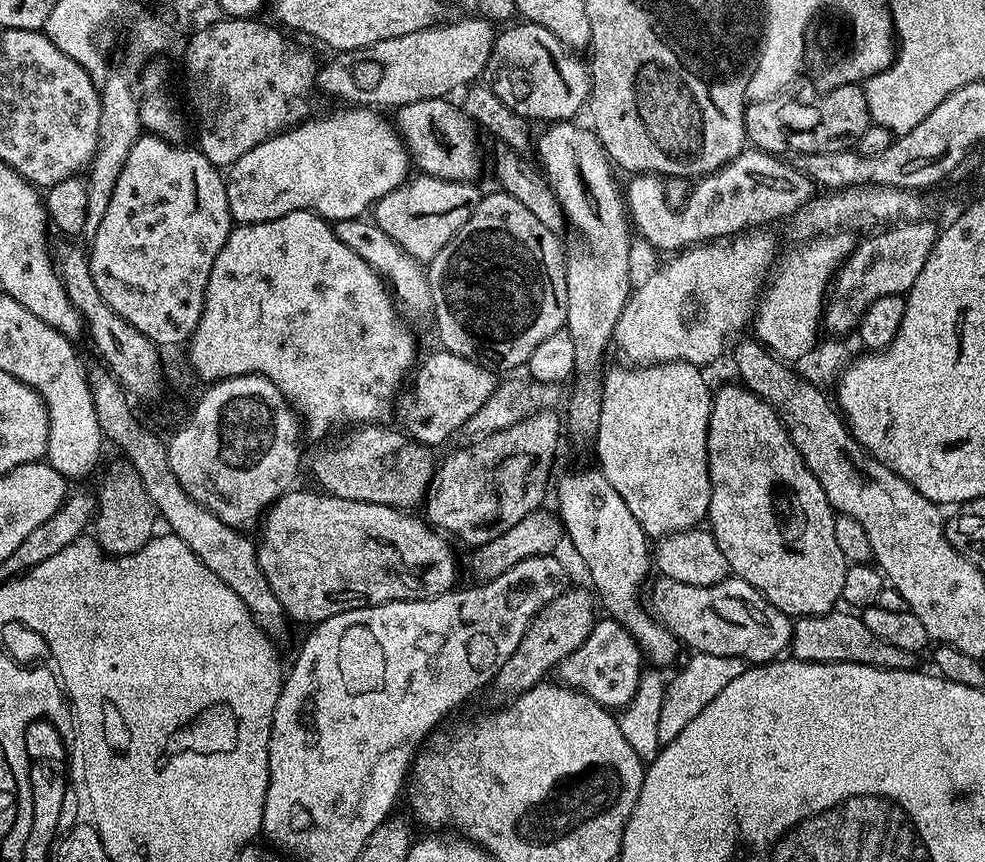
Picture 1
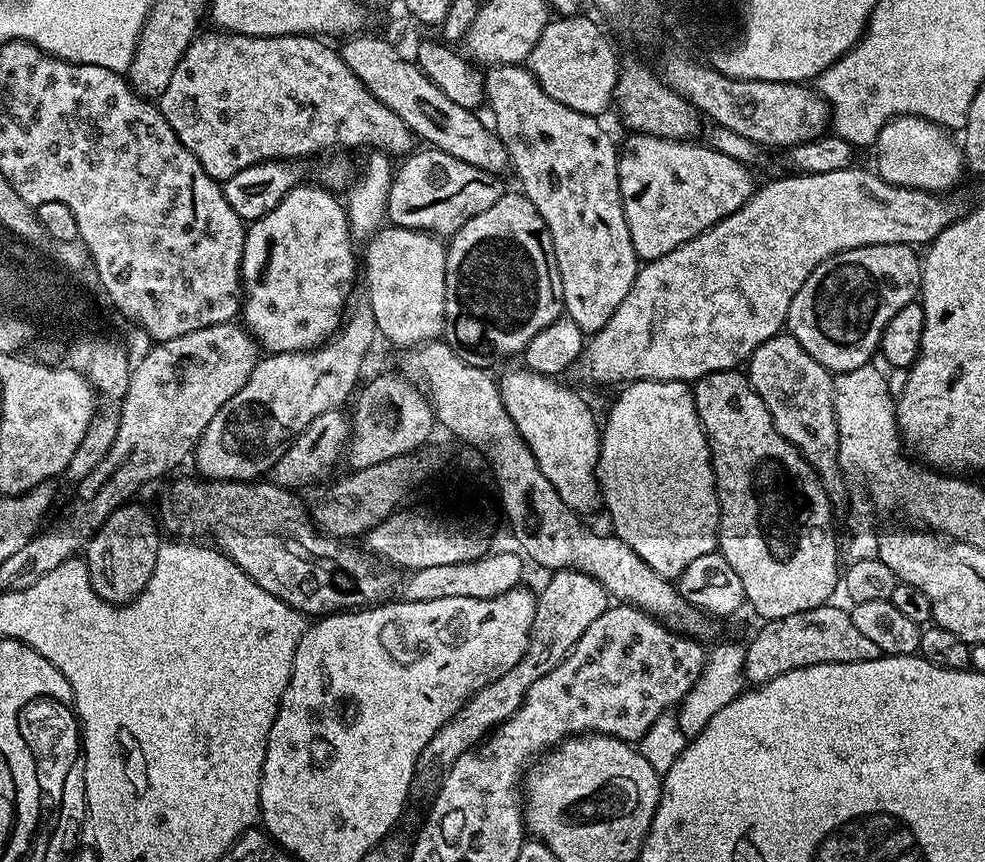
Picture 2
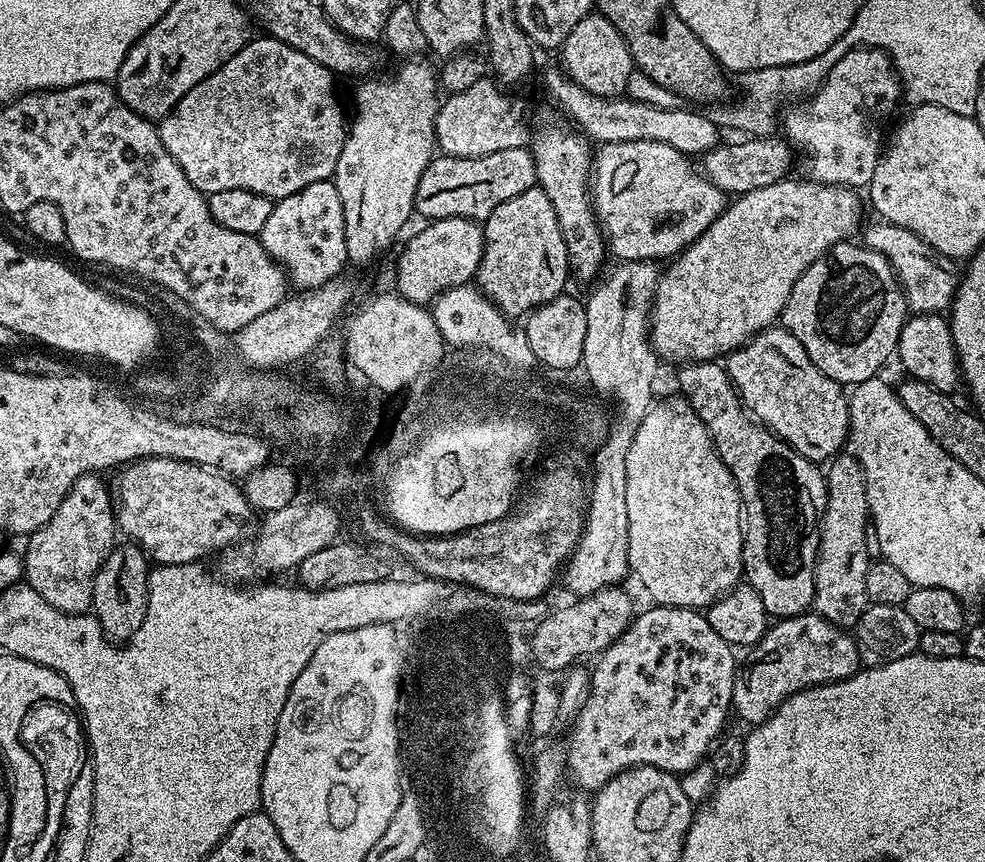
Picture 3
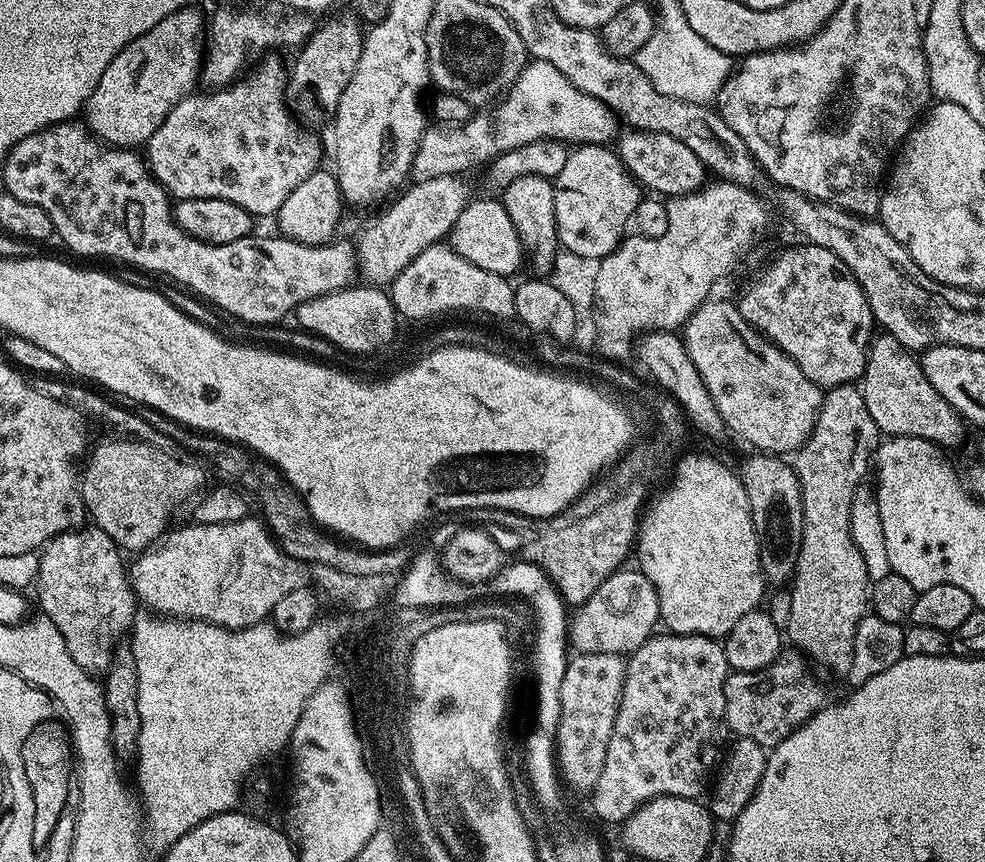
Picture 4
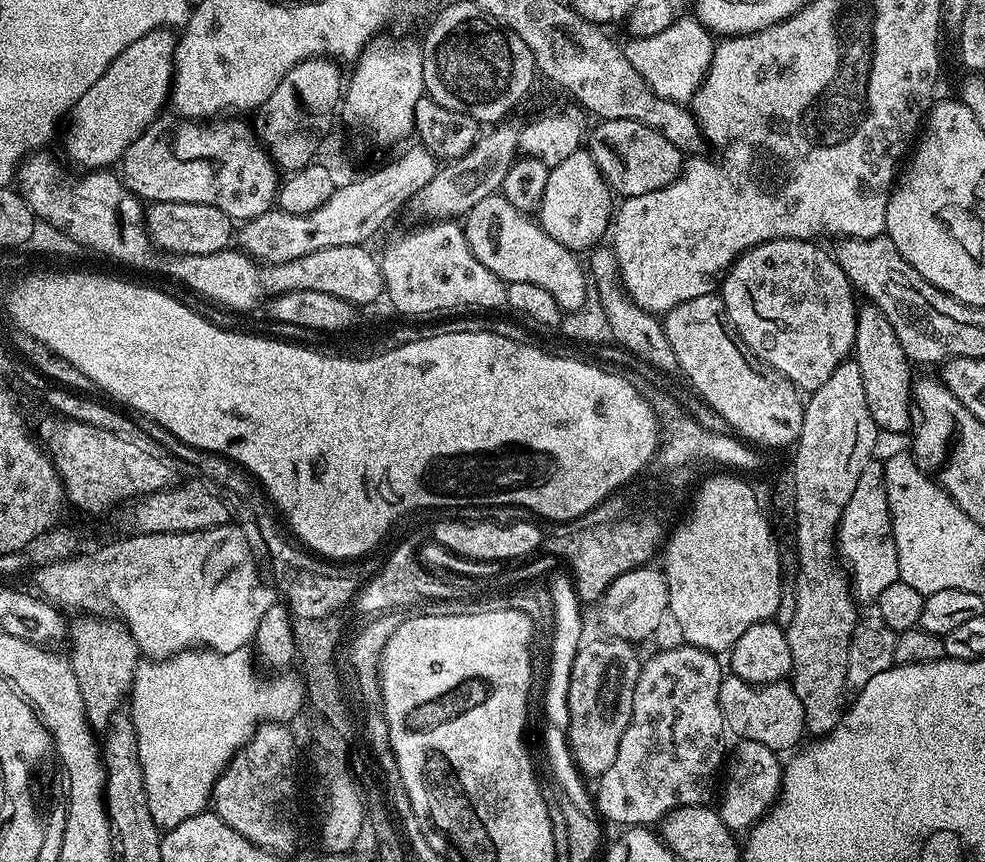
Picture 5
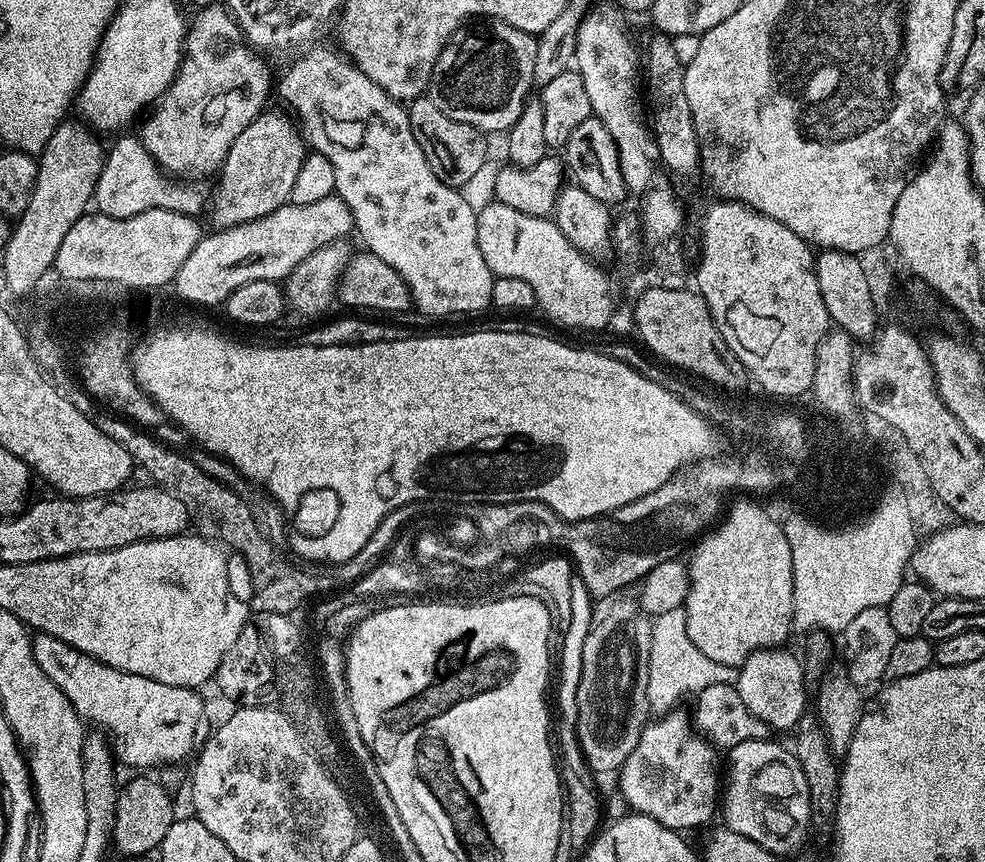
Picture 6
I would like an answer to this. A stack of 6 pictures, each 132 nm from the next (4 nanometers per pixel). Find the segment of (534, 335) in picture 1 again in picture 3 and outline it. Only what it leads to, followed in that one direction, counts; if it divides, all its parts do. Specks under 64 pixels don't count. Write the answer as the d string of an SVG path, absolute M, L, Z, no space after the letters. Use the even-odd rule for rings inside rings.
M538 186L526 190L522 194L518 194L514 198L510 198L506 202L502 202L488 216L488 219L483 221L484 230L484 253L482 254L482 262L478 266L474 277L475 287L479 288L505 316L509 318L527 317L528 313L533 312L536 308L541 308L543 304L548 304L555 296L561 295L565 291L564 283L568 280L568 248L570 249L569 241L566 239L565 229L560 227L558 222L558 214L554 210L554 206L550 202L550 198Z

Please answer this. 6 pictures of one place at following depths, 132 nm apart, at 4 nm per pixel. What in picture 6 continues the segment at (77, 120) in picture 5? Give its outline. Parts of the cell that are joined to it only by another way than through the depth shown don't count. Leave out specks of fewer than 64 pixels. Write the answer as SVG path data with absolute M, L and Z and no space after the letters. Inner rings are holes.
M68 118L57 124L54 134L46 142L44 151L39 153L36 165L36 185L34 194L26 206L26 210L15 221L8 237L8 244L2 250L4 256L4 284L17 298L27 297L34 290L34 284L46 270L56 263L58 246L62 246L62 238L70 231L70 226L82 218L93 203L96 194L98 174L102 174L102 166L106 155L105 145L100 145L97 133L83 122Z

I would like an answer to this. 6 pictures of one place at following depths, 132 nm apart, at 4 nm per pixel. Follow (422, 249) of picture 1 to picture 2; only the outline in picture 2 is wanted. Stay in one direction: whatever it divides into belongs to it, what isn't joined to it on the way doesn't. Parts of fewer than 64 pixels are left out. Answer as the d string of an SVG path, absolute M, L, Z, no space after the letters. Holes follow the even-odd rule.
M431 146L421 147L413 151L403 161L404 164L395 169L390 194L388 195L387 219L397 228L412 228L415 232L430 232L441 238L451 237L474 214L482 214L482 210L490 210L494 202L503 196L506 188L500 185L501 177L495 172L480 170L478 166L470 166L470 162L462 162L445 152L439 152Z

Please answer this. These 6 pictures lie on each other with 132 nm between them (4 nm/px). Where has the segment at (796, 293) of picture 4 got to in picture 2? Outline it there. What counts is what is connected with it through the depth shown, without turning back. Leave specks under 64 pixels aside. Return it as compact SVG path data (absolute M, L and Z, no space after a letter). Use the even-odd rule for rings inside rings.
M875 244L826 258L794 294L787 331L814 362L833 374L873 363L886 322L919 297L922 260L916 252L911 244Z

